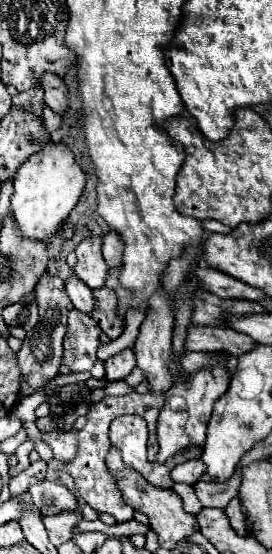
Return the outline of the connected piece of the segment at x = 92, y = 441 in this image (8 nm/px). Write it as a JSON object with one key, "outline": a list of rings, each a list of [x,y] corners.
{"outline":[[[129,393],[129,395],[123,395],[123,397],[105,397],[103,401],[99,403],[91,403],[89,409],[87,409],[87,421],[81,429],[71,429],[77,433],[77,453],[71,461],[59,461],[59,459],[51,459],[47,463],[47,481],[53,481],[53,483],[59,483],[59,471],[63,473],[69,473],[75,481],[75,491],[73,495],[81,501],[85,501],[89,507],[93,507],[97,513],[109,513],[115,517],[117,523],[123,523],[123,521],[129,521],[133,519],[133,509],[123,501],[123,495],[119,493],[117,489],[117,479],[115,475],[109,471],[107,463],[105,463],[105,457],[111,449],[111,441],[109,441],[109,425],[115,417],[121,417],[125,413],[137,413],[141,415],[145,421],[147,421],[147,427],[149,427],[149,449],[147,449],[147,461],[153,461],[155,455],[157,455],[157,417],[159,417],[159,411],[163,407],[165,399],[163,395],[153,395],[153,393],[145,393],[145,395],[139,395],[139,393]]]}

